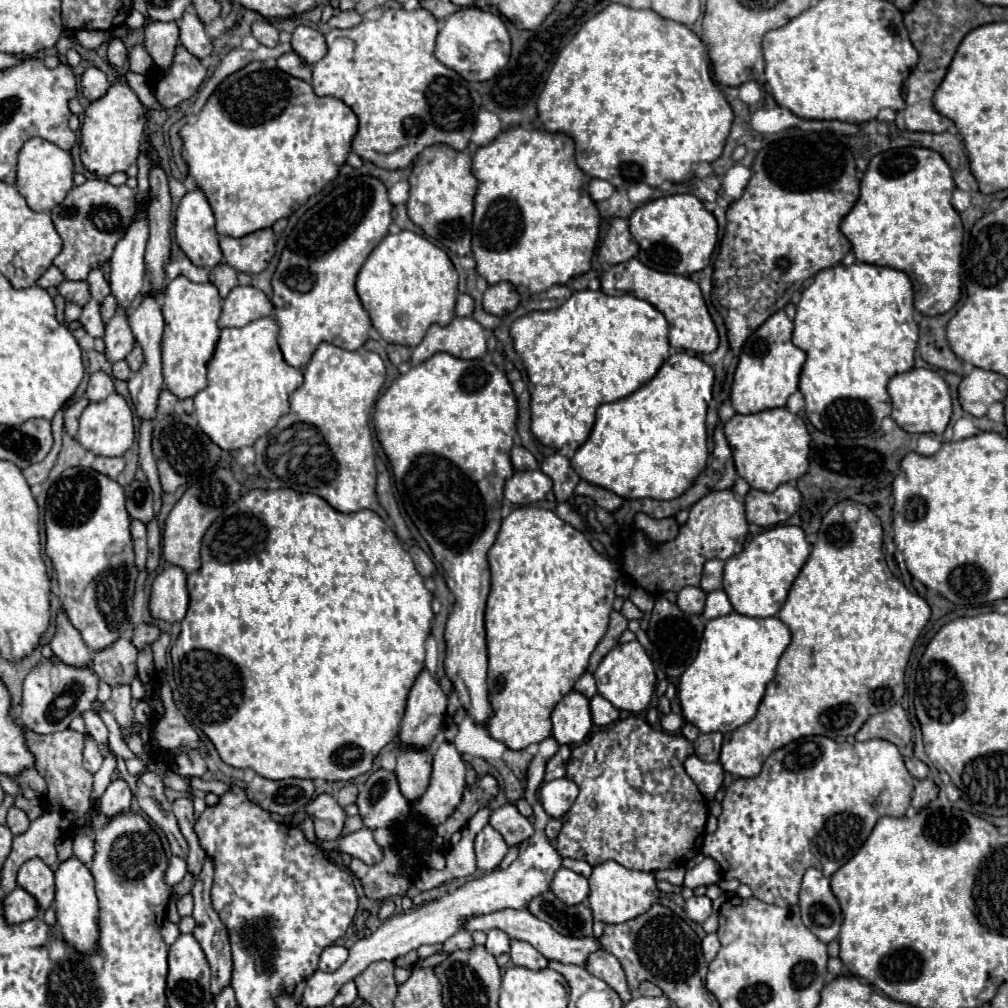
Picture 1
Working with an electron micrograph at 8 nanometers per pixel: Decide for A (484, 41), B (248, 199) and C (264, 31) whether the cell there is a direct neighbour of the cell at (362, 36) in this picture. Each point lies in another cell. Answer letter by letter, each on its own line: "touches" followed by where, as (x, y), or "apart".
A: touches (445, 64)
B: touches (345, 104)
C: apart

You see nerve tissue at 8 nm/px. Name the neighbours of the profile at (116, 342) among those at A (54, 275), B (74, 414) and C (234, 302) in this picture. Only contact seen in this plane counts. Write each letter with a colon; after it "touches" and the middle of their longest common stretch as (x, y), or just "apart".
A: apart
B: apart
C: apart

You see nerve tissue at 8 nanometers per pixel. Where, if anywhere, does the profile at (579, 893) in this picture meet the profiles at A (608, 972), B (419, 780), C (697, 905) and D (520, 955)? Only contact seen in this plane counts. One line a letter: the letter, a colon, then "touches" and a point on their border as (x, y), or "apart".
A: apart
B: apart
C: apart
D: apart

